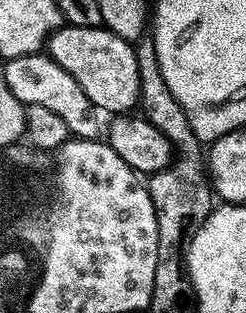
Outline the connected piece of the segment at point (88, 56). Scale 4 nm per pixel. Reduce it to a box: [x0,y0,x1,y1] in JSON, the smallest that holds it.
[47,25,140,115]

